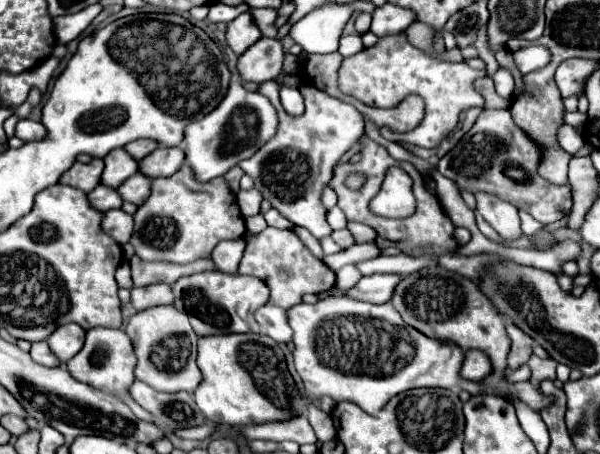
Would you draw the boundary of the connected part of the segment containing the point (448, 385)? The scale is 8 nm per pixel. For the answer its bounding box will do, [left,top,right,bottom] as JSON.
[289,297,485,415]

